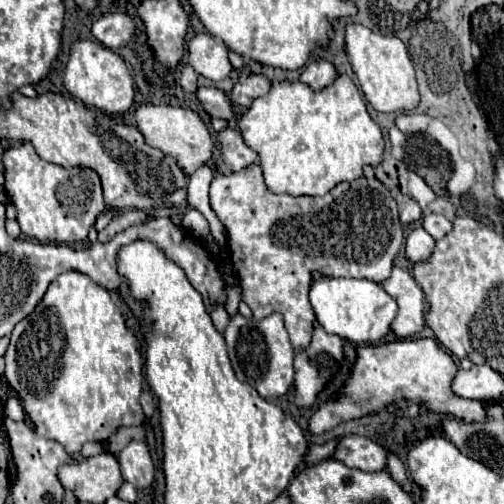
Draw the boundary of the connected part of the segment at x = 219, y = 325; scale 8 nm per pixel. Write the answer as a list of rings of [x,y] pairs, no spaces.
[[[216,305],[216,307],[212,309],[210,317],[212,317],[212,323],[214,323],[214,327],[216,327],[220,333],[224,333],[224,329],[226,329],[226,323],[230,321],[230,315],[224,311],[224,307],[222,307],[222,305]]]

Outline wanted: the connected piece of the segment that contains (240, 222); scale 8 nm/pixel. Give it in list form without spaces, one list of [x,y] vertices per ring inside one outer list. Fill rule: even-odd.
[[[252,163],[236,175],[216,175],[210,185],[210,205],[220,223],[226,227],[232,267],[238,273],[242,297],[252,309],[254,319],[264,319],[270,313],[282,313],[294,351],[306,349],[312,339],[312,323],[316,321],[316,315],[310,307],[308,291],[314,275],[360,277],[382,283],[390,277],[394,257],[404,243],[396,201],[378,179],[368,177],[360,177],[352,183],[338,183],[338,187],[322,197],[274,195],[262,179],[260,163]]]

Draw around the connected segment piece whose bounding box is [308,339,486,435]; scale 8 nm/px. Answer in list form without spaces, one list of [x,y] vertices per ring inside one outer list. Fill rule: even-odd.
[[[412,339],[412,341],[392,341],[384,345],[366,345],[356,351],[352,371],[344,387],[336,393],[334,399],[324,401],[310,417],[308,429],[314,435],[322,435],[328,429],[334,429],[338,423],[362,417],[370,411],[378,411],[400,399],[422,401],[430,411],[454,415],[462,421],[482,421],[484,405],[482,401],[470,401],[454,395],[450,383],[458,367],[452,357],[442,351],[434,339]]]

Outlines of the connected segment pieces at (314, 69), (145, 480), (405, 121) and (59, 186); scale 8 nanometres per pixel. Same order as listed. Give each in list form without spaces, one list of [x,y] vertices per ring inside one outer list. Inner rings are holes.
[[[314,61],[302,71],[300,81],[306,83],[308,87],[314,87],[314,91],[322,91],[322,87],[328,87],[330,83],[334,83],[336,77],[338,77],[338,73],[336,73],[332,63],[328,63],[328,61]]]
[[[132,441],[120,451],[120,469],[122,477],[132,483],[138,491],[148,493],[154,483],[154,463],[150,459],[146,443]]]
[[[402,113],[398,119],[396,119],[396,127],[408,135],[416,135],[416,133],[422,133],[428,129],[428,125],[432,123],[434,119],[428,117],[428,115],[422,115],[422,113]]]
[[[18,143],[10,147],[4,151],[2,161],[6,195],[18,209],[16,221],[26,237],[58,243],[84,241],[96,217],[106,211],[98,173],[90,171],[88,167],[64,169],[56,163],[48,163],[38,157],[32,143]]]

